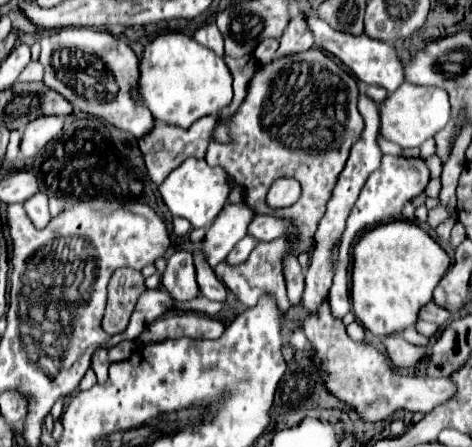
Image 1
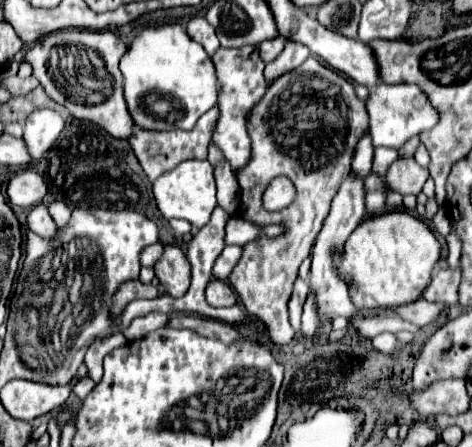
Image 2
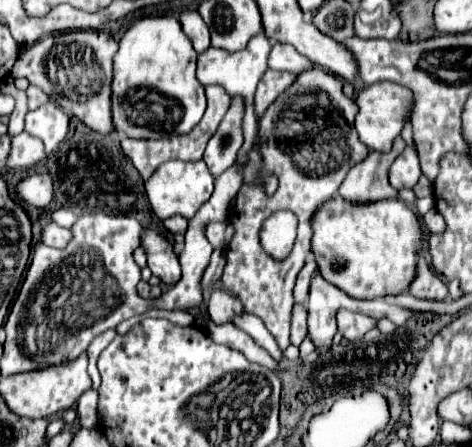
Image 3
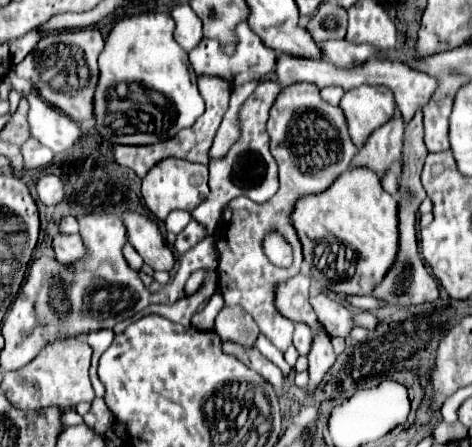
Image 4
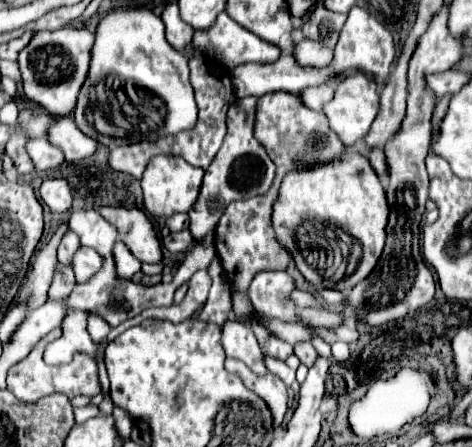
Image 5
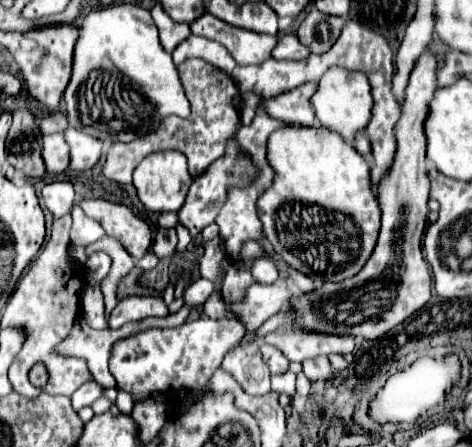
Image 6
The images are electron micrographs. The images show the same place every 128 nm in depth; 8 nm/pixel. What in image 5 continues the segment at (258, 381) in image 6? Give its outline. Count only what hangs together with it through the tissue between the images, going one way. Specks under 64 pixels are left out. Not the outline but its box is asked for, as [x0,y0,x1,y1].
[222,320,266,374]

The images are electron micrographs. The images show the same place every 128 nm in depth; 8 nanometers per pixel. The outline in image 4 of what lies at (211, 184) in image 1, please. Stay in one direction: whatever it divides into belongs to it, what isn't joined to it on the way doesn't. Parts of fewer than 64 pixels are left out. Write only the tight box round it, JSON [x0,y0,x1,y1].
[142,158,208,220]

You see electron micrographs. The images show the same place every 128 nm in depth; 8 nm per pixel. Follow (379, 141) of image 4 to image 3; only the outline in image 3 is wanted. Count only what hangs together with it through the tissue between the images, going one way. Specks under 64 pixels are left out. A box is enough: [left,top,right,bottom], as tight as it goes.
[338,136,406,204]

